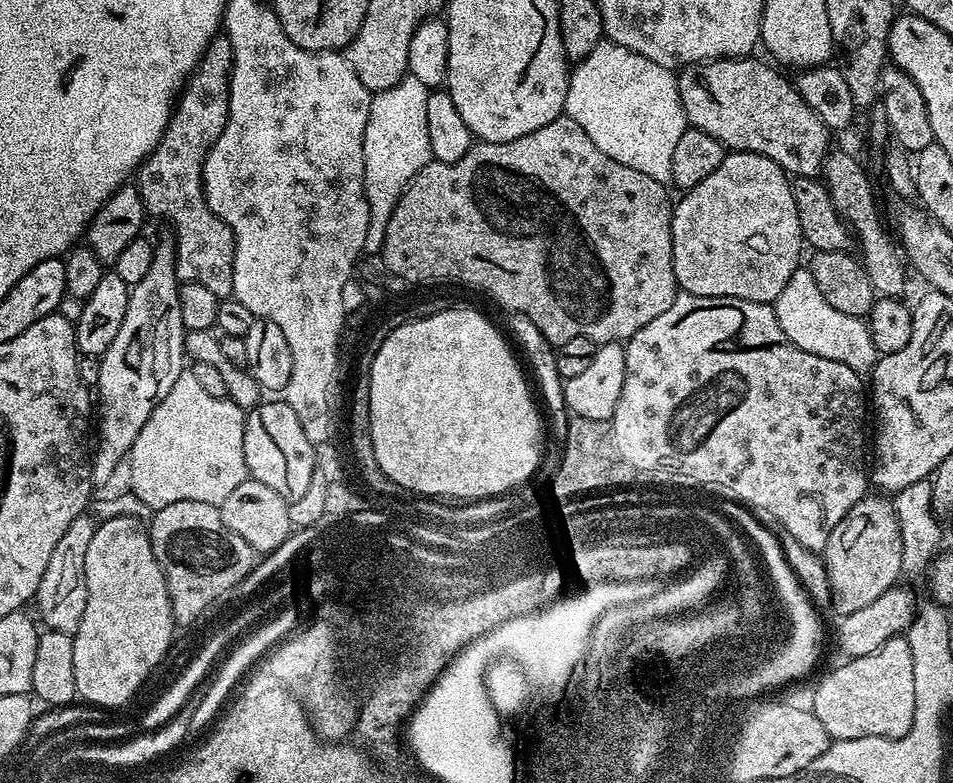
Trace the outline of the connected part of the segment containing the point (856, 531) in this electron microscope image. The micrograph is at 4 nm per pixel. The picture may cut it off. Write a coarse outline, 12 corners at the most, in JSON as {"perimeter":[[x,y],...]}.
{"perimeter":[[863,496],[822,553],[840,616],[897,587],[902,530]]}

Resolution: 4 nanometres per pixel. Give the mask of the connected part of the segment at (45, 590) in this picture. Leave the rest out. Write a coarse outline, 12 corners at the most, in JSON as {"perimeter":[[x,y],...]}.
{"perimeter":[[97,521],[70,522],[34,597],[49,632],[86,610],[84,555]]}

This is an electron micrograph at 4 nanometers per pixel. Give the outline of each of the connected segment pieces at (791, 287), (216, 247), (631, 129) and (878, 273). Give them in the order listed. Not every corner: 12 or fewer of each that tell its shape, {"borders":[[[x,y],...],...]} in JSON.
{"borders":[[[806,266],[774,302],[778,326],[806,354],[871,373],[867,323],[834,310]],[[216,35],[138,169],[176,241],[176,279],[232,296],[236,239],[204,197],[228,117]],[[605,38],[564,111],[668,186],[686,127],[673,69]],[[829,151],[822,180],[877,297],[903,297],[906,262],[863,166]]]}

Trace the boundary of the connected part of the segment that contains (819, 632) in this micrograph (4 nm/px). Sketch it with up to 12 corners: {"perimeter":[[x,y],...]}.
{"perimeter":[[753,509],[723,514],[752,539],[788,612],[790,639],[772,656],[788,684],[815,670],[824,624],[779,538]]}

